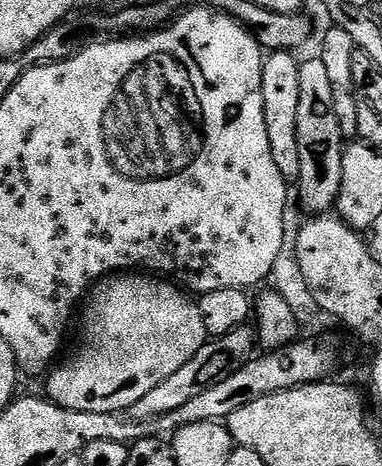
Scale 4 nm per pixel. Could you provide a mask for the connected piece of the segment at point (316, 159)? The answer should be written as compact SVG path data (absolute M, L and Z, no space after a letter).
M320 59L300 64L301 103L297 103L297 147L301 147L301 171L297 188L308 214L323 215L336 204L341 191L341 163L345 142L333 108L332 86Z

